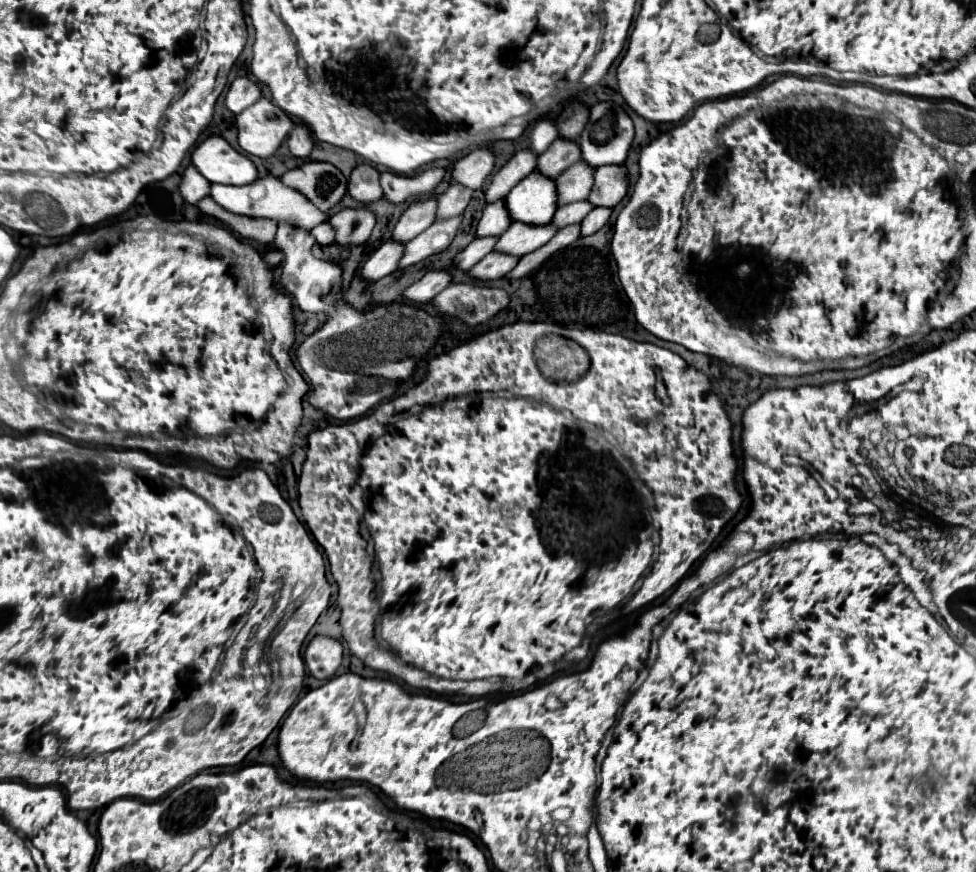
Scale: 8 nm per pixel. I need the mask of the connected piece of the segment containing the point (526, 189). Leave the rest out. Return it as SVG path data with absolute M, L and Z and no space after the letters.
M532 170L522 182L518 182L506 196L506 208L512 220L526 224L546 224L554 216L558 204L554 202L554 182L538 178L538 170Z

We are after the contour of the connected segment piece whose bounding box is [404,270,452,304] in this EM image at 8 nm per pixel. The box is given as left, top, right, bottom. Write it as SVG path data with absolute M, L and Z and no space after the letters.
M428 270L418 282L414 282L410 288L406 288L404 296L414 302L430 302L436 294L440 294L448 284L452 282L452 276L448 270Z

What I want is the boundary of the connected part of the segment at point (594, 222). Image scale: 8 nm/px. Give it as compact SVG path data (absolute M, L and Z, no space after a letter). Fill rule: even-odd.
M594 208L584 220L582 220L582 236L588 236L588 234L594 234L598 232L610 218L612 210L610 208Z

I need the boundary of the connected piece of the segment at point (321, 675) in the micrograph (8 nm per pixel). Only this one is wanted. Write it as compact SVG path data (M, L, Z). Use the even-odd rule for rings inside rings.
M314 636L304 650L304 662L314 678L326 680L342 664L342 646L330 636Z

